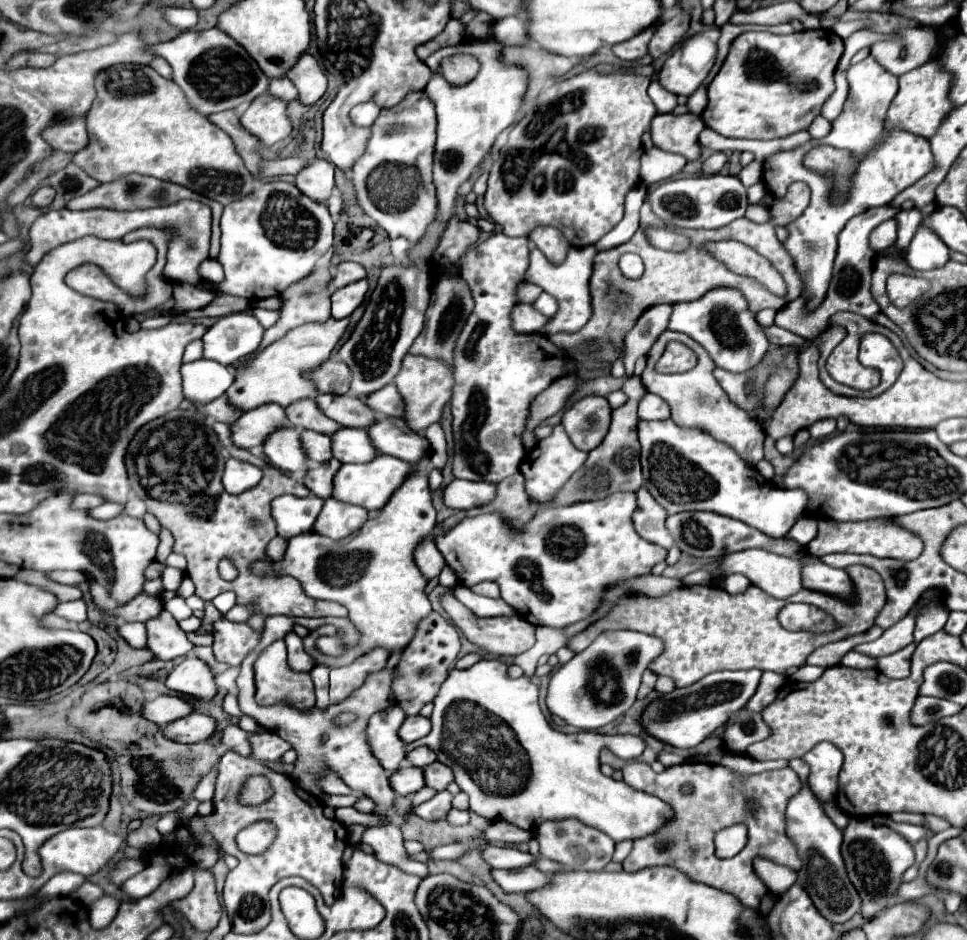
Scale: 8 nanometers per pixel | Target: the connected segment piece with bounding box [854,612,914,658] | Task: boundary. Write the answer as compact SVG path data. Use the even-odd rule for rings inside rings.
M910 612L906 618L902 618L900 622L896 622L894 626L890 626L888 630L884 630L884 634L870 642L870 644L858 644L854 650L860 654L866 654L870 658L878 658L878 656L886 656L892 654L896 650L900 650L913 642L914 632L914 612Z

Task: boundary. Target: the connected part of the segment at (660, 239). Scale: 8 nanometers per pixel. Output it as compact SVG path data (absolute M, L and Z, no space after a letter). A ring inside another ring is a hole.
M650 228L648 238L650 238L650 244L654 244L656 248L662 248L662 250L682 250L682 248L686 248L686 244L690 244L684 236L674 234L668 228Z

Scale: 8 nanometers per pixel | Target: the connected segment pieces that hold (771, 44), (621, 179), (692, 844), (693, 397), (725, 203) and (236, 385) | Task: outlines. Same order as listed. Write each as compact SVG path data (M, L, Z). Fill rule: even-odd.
M802 30L790 36L772 32L740 34L714 80L708 86L708 106L702 120L708 128L728 138L772 140L806 130L820 106L834 92L834 70L844 52L844 42L832 30Z
M586 70L548 86L548 90L536 98L532 110L528 110L512 128L508 142L502 146L500 156L490 168L484 208L494 224L498 224L506 236L528 236L536 226L554 226L572 246L596 244L604 234L608 234L624 216L626 192L640 182L640 136L650 128L650 120L656 116L656 108L646 94L648 84L650 80L642 76L620 72L604 76L594 70ZM558 130L564 132L562 142L566 152L560 152L560 146L550 148L550 140Z
M630 762L630 764L626 764L622 768L622 774L624 774L624 782L626 784L630 784L632 788L638 788L642 792L654 794L660 800L666 800L666 804L674 812L674 820L670 820L664 828L660 828L652 836L644 836L642 840L634 840L634 848L628 854L628 858L624 860L624 870L626 872L636 872L636 870L642 870L646 866L648 868L664 866L664 864L666 866L674 866L674 868L686 872L694 882L702 882L702 884L708 884L712 888L720 888L720 890L732 894L736 900L740 900L746 908L752 908L752 910L758 912L762 898L768 894L768 886L758 878L758 874L754 870L754 864L752 864L754 858L766 858L766 860L772 860L772 862L776 862L780 866L788 866L790 870L798 870L802 866L794 844L790 844L790 840L784 834L784 826L786 826L784 824L784 810L786 810L786 804L788 804L790 796L794 796L800 790L798 774L792 768L784 768L784 770L776 770L776 772L762 772L762 774L748 776L746 780L738 780L736 776L730 776L730 772L726 772L726 768L716 766L716 764L708 764L708 762L684 762L684 764L678 764L678 766L668 766L660 774L656 774L644 762ZM686 782L690 782L694 786L694 792L690 796L684 796L680 792L680 786L686 784ZM750 802L756 802L754 810L748 808ZM732 824L744 824L748 828L748 842L736 856L720 860L720 858L714 856L714 836L716 836L718 830L728 828ZM662 840L672 842L672 846L666 852L658 852L656 850L656 842L662 842Z
M666 330L662 332L662 336L654 342L654 346L650 348L648 352L648 364L650 368L646 368L646 372L642 374L642 382L646 384L648 392L652 394L658 394L660 398L664 398L668 404L670 404L670 412L672 412L672 420L680 426L680 428L698 428L698 430L704 430L708 432L714 440L718 442L724 442L728 444L732 450L736 450L736 454L746 462L750 464L750 468L754 468L762 458L762 448L764 448L764 438L766 438L766 432L764 432L764 424L758 422L756 418L748 416L746 410L742 410L740 406L736 406L728 396L726 392L720 388L720 384L714 380L712 376L712 370L714 370L714 362L712 358L708 356L708 352L696 342L692 340L690 336L682 334L682 332L672 332L672 330ZM668 342L682 342L684 346L688 346L690 350L696 352L698 356L698 364L684 372L684 374L656 374L654 372L654 364L658 362L662 356L666 344Z
M712 174L668 180L648 194L648 204L660 220L674 228L722 228L732 220L744 216L748 200L746 188L736 176Z
M330 318L324 324L304 324L304 326L292 328L290 332L286 332L286 336L272 342L264 350L260 350L248 362L234 366L234 382L226 390L228 404L234 406L236 410L246 412L268 402L278 402L280 406L286 406L294 400L316 396L318 394L316 388L302 378L302 372L316 368L318 364L328 360L330 352L338 344L346 326L348 326L348 318L344 320Z

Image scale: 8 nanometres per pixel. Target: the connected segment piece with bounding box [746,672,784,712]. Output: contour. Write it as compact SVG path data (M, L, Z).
M762 672L760 686L758 686L756 694L750 698L750 702L746 704L746 708L752 710L752 712L762 712L762 708L766 708L766 704L770 704L776 698L778 688L782 686L782 682L784 682L784 676L782 674Z

